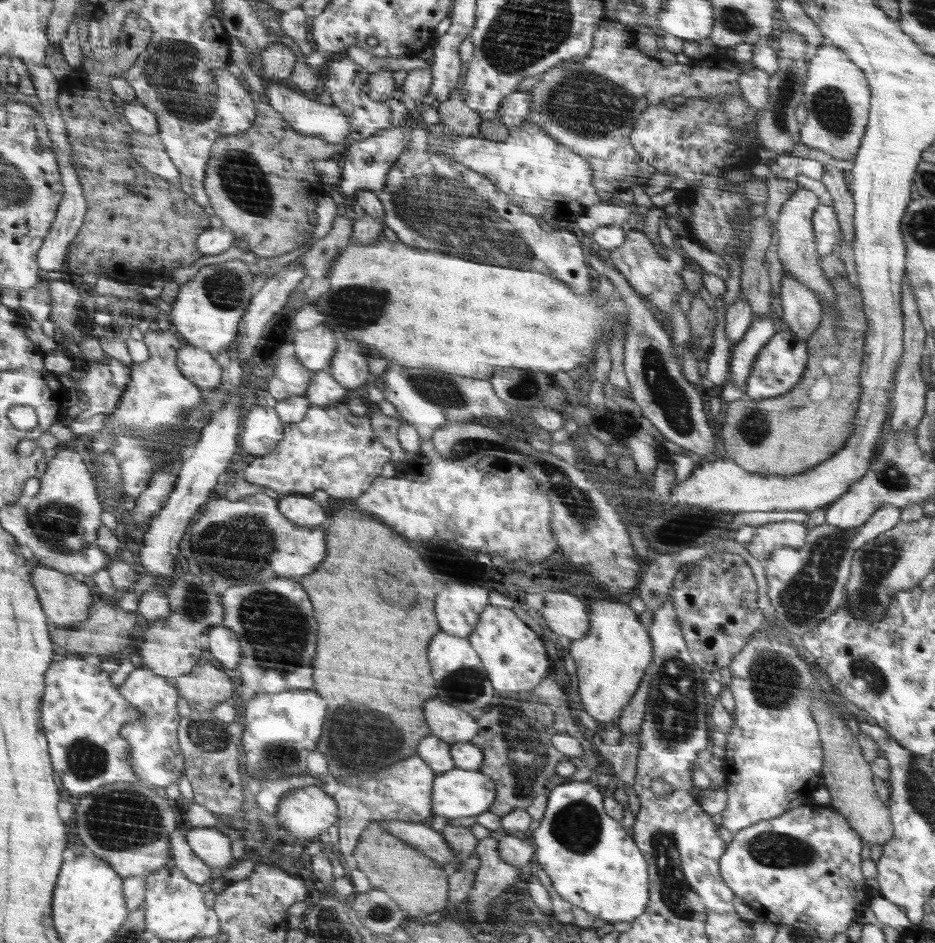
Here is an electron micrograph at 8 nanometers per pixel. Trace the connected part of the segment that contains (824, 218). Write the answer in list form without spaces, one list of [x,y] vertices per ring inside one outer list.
[[[818,205],[813,214],[814,241],[821,257],[830,256],[834,250],[834,244],[840,242],[840,226],[834,214],[834,207],[827,205]]]

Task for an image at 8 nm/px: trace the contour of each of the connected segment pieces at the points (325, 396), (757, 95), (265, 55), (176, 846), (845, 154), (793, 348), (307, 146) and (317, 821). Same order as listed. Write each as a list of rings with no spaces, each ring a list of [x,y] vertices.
[[[319,370],[314,373],[308,388],[306,388],[305,397],[312,405],[319,407],[329,407],[330,405],[345,403],[348,389],[330,376],[329,370]]]
[[[754,68],[744,71],[738,77],[741,96],[758,113],[768,107],[768,84],[770,75],[764,70]]]
[[[274,42],[260,54],[265,78],[287,82],[297,63],[293,52],[284,44]]]
[[[176,830],[172,834],[172,846],[175,866],[188,875],[190,880],[196,884],[209,886],[214,880],[213,866],[210,866],[204,859],[196,854],[196,851],[189,843],[187,835]]]
[[[820,46],[810,56],[814,58],[809,58],[804,83],[804,104],[808,109],[808,118],[801,126],[799,142],[830,154],[837,161],[854,158],[869,125],[872,90],[868,88],[865,71],[856,66],[838,46]]]
[[[782,325],[776,334],[764,344],[764,348],[760,349],[755,359],[752,372],[746,380],[745,398],[760,400],[782,397],[782,394],[790,393],[790,390],[793,390],[804,377],[809,362],[807,340],[796,338],[794,330]]]
[[[260,99],[257,104],[257,118],[254,126],[245,133],[222,138],[214,146],[214,155],[209,162],[206,188],[210,194],[211,206],[223,220],[224,226],[232,228],[237,238],[248,241],[248,249],[259,258],[274,258],[288,254],[313,237],[317,228],[318,200],[329,195],[320,184],[312,162],[320,162],[335,157],[341,147],[328,143],[316,136],[303,135],[282,120],[273,106]]]
[[[320,787],[292,789],[278,801],[276,816],[282,833],[299,838],[315,838],[336,822],[336,800]]]

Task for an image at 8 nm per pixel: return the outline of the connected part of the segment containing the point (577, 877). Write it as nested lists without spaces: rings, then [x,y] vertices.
[[[565,781],[547,796],[547,807],[540,825],[530,836],[536,846],[537,864],[547,872],[558,896],[588,914],[609,922],[634,921],[648,906],[649,882],[646,862],[635,840],[602,808],[602,794],[586,781]]]

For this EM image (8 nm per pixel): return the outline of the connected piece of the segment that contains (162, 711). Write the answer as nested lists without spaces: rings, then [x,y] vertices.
[[[138,663],[124,684],[118,686],[122,695],[138,707],[146,718],[132,722],[122,730],[122,736],[132,744],[132,763],[134,771],[152,788],[166,790],[172,783],[179,784],[180,776],[186,771],[186,756],[181,748],[179,729],[183,717],[178,712],[178,698],[181,692],[175,688],[168,677],[156,674],[148,666]]]

